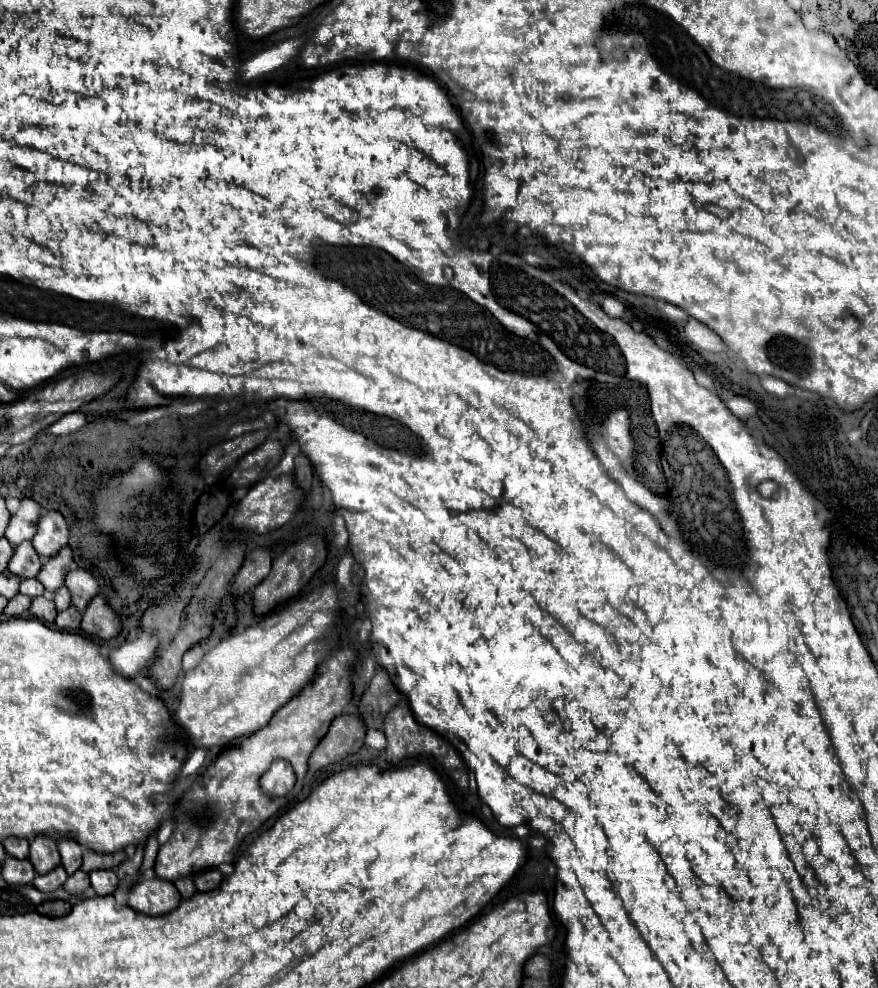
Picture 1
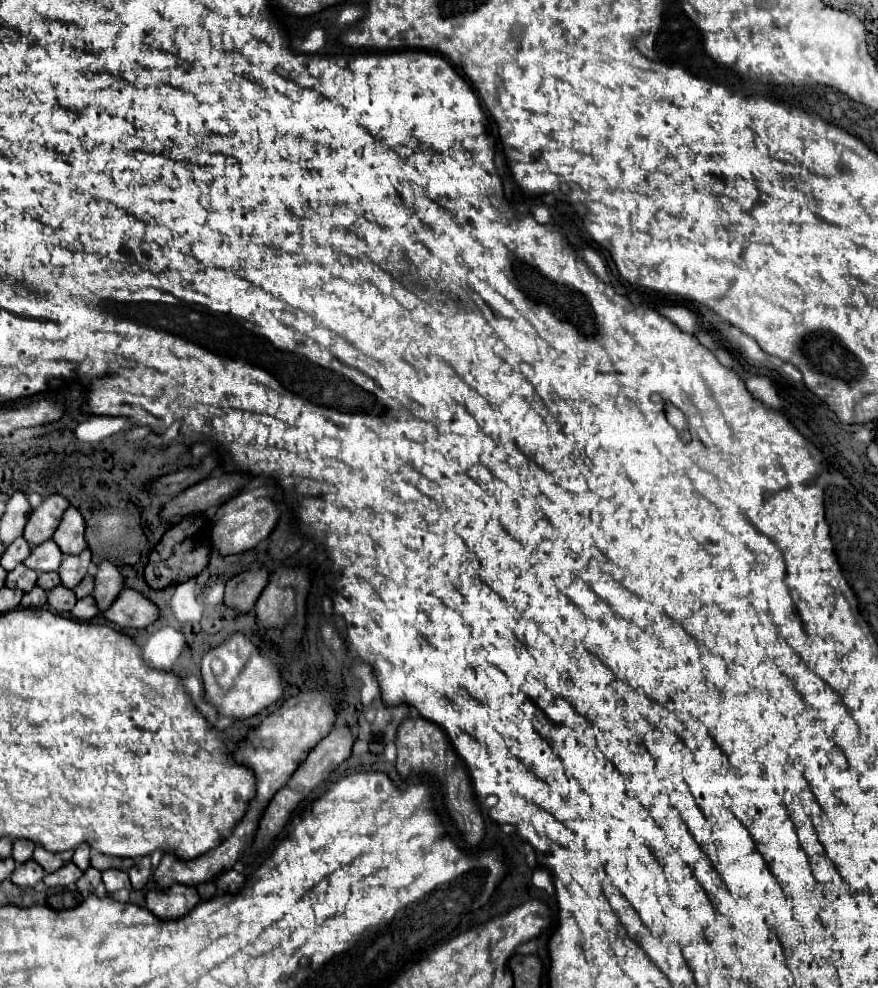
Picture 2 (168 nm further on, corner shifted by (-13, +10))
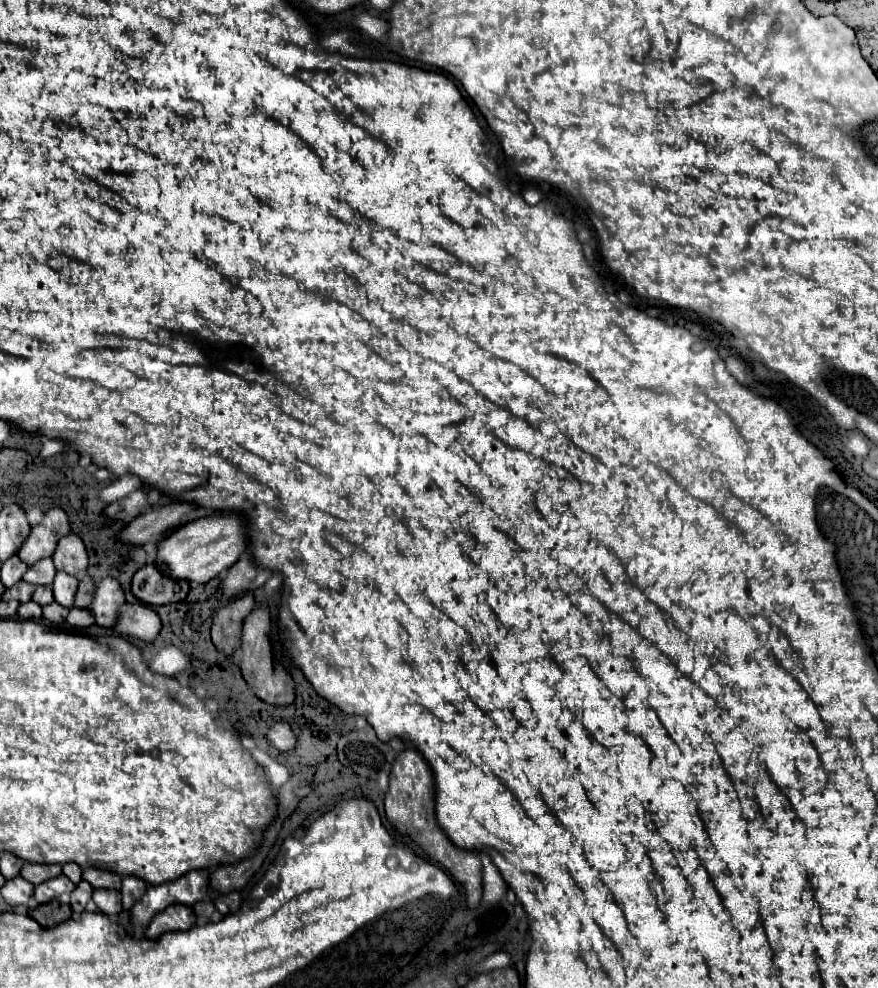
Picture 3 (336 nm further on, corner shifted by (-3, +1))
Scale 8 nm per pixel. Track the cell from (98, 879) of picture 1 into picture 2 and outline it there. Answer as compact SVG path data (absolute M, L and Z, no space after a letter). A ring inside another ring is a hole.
M103 870L103 884L105 884L105 890L113 894L121 888L129 888L129 876L127 872L121 872L121 870Z

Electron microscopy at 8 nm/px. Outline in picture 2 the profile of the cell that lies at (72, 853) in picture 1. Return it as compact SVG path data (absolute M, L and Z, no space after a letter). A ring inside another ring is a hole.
M81 844L79 848L75 848L73 862L75 862L77 868L83 870L83 872L89 868L89 846L87 846L87 844Z

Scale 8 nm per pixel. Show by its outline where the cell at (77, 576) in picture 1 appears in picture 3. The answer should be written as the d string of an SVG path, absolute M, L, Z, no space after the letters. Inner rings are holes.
M105 577L95 587L93 605L91 611L95 615L95 623L101 627L113 627L117 619L119 607L125 603L125 595L121 591L121 585L113 577Z

